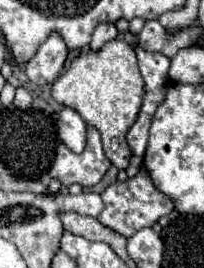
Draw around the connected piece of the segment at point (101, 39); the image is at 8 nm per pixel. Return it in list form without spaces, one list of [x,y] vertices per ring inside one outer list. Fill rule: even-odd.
[[[99,23],[95,33],[93,33],[93,39],[91,39],[91,49],[99,49],[103,43],[115,39],[119,35],[115,23]]]

